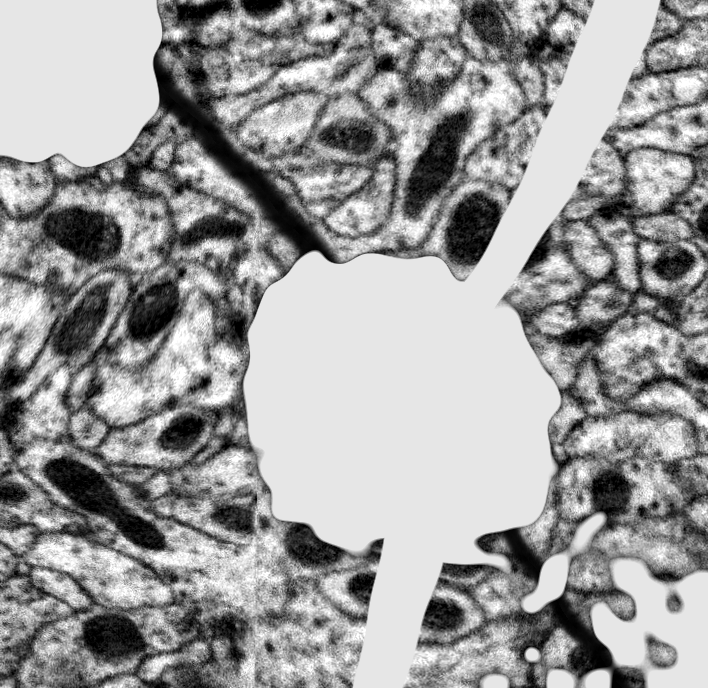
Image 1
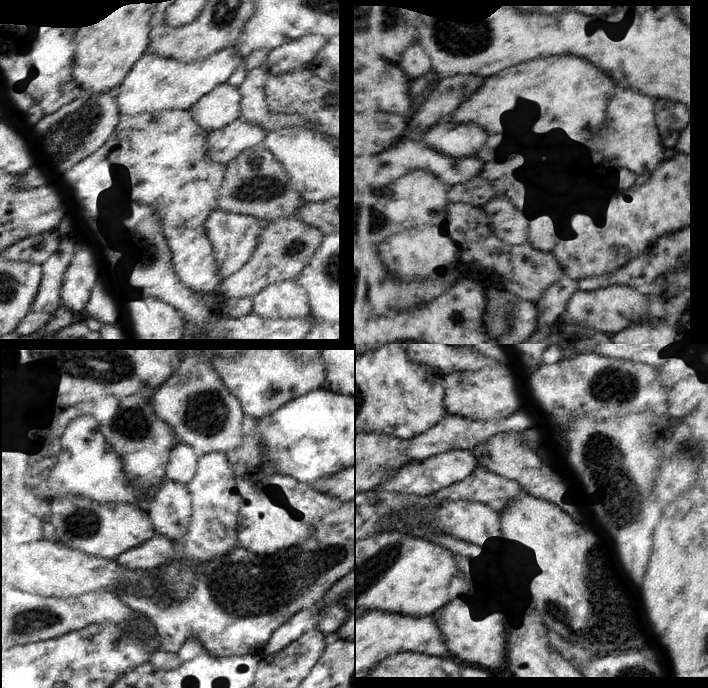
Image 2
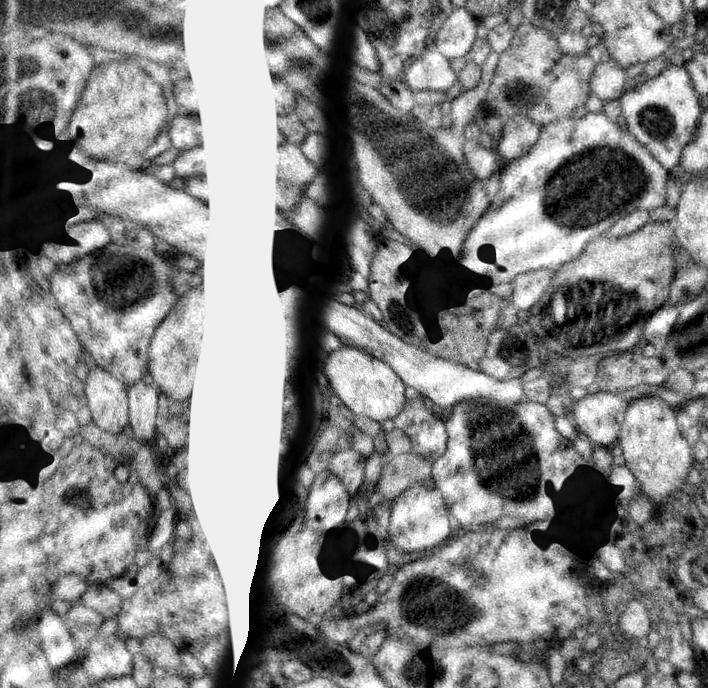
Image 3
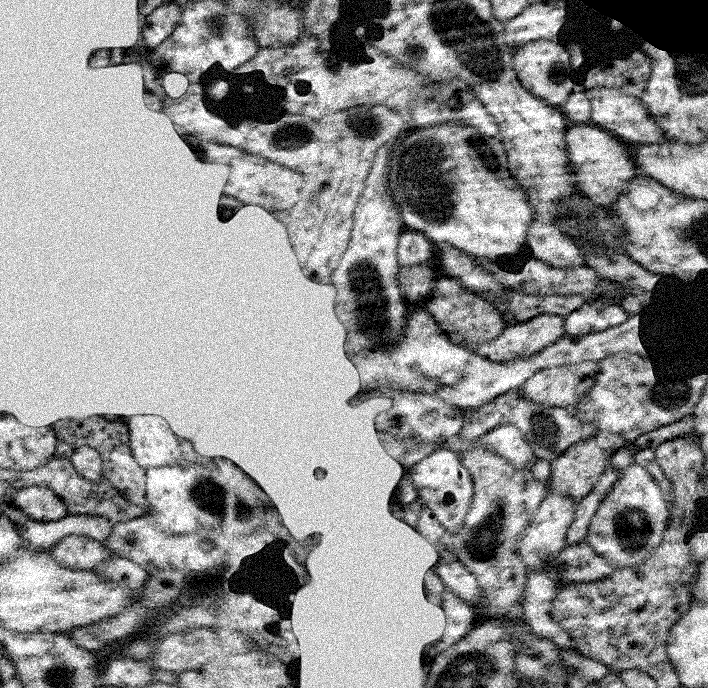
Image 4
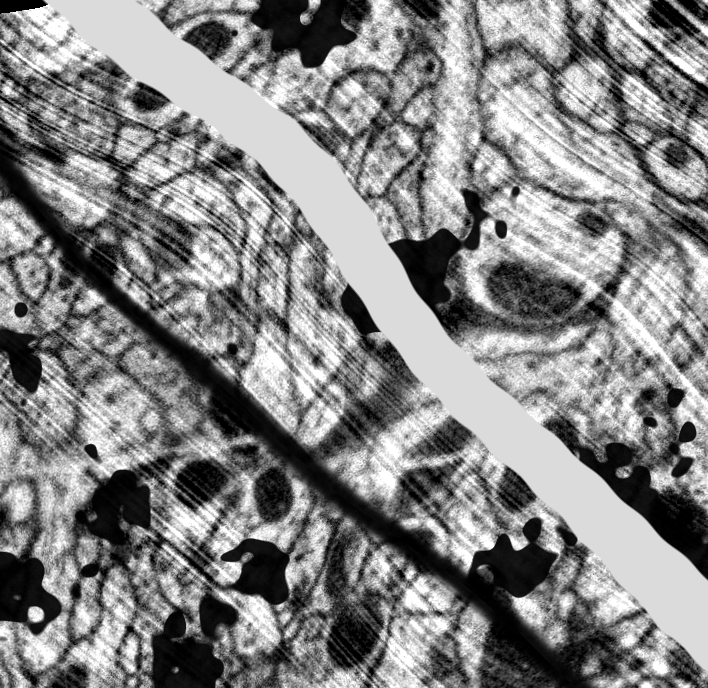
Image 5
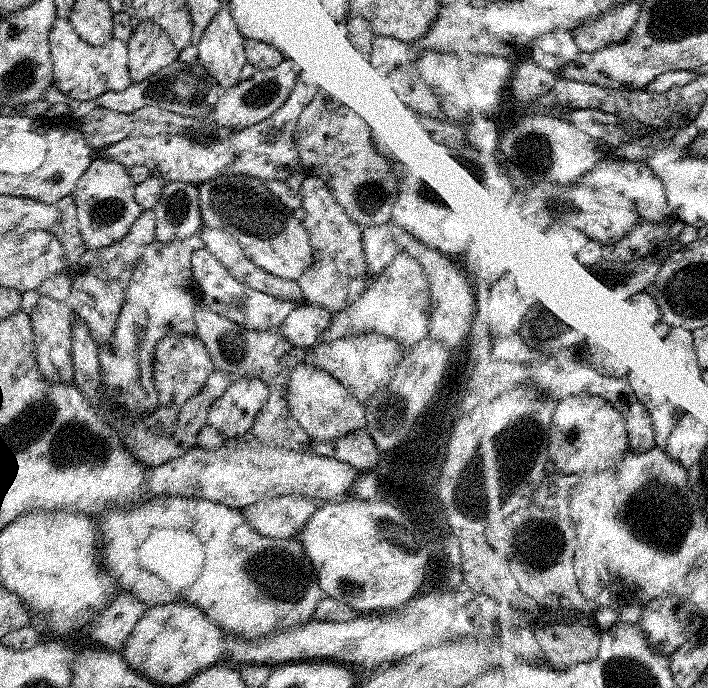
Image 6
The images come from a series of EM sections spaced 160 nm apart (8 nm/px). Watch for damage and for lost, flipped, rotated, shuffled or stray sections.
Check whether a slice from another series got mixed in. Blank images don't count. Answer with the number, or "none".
3

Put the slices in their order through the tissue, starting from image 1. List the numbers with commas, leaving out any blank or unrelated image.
1, 2, 4, 5, 6

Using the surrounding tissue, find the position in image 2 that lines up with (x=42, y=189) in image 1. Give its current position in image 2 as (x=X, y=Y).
(x=631, y=326)

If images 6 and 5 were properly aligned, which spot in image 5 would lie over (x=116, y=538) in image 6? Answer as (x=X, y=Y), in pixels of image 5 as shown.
(x=493, y=29)

